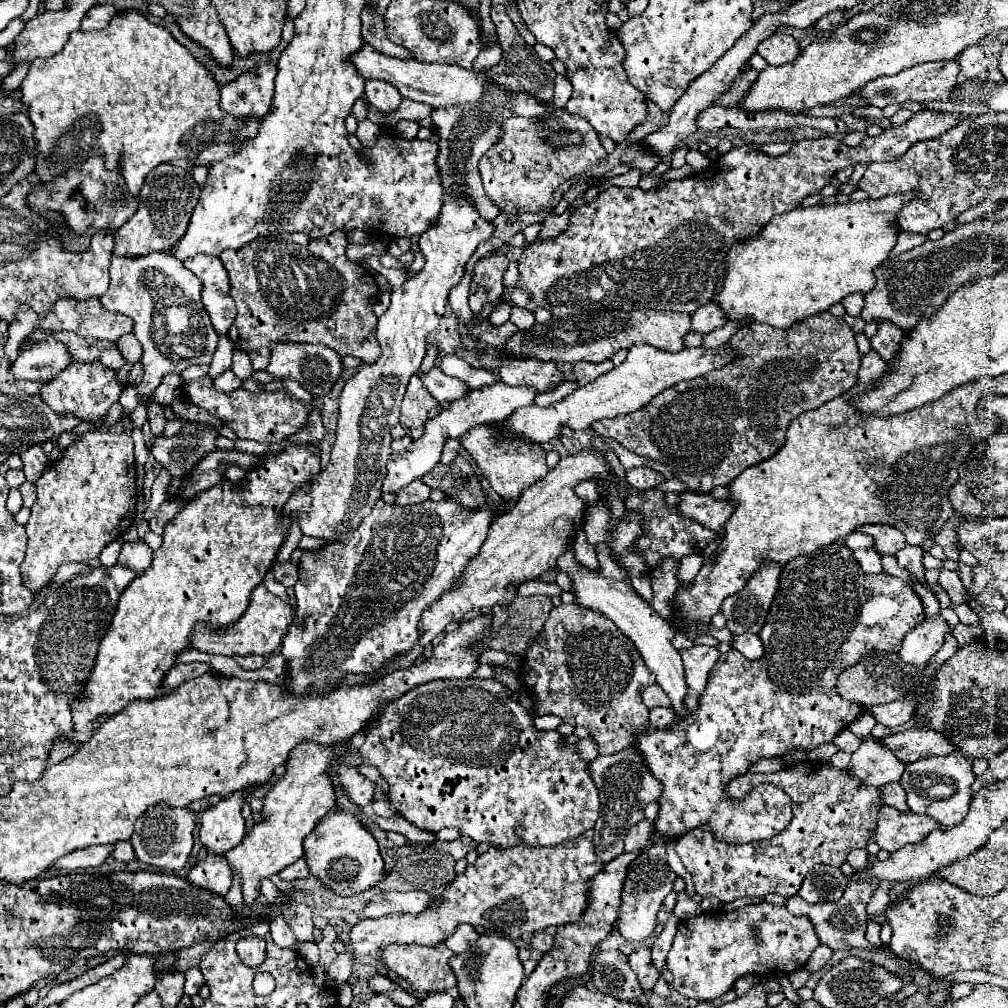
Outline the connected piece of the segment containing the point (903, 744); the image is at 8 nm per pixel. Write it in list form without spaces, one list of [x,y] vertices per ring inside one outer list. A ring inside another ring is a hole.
[[[920,728],[920,730],[904,730],[890,734],[886,738],[880,738],[880,742],[898,758],[904,760],[904,764],[910,764],[914,760],[930,758],[930,756],[944,756],[952,750],[948,740],[944,736],[938,736],[938,732],[930,728]]]

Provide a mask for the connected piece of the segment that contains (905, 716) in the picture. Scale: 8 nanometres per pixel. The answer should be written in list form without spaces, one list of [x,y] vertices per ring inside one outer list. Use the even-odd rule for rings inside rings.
[[[907,694],[904,698],[900,700],[894,700],[894,702],[888,702],[888,704],[874,705],[870,710],[872,710],[872,716],[888,726],[888,728],[894,728],[898,724],[904,724],[908,722],[914,714],[914,708],[916,708],[917,696],[915,694]]]

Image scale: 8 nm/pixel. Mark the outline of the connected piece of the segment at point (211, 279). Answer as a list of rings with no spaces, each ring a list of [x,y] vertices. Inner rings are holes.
[[[194,256],[186,260],[186,268],[192,270],[202,282],[202,304],[214,324],[214,330],[220,336],[228,334],[228,328],[236,316],[236,308],[232,296],[228,294],[228,272],[222,260],[212,256]]]

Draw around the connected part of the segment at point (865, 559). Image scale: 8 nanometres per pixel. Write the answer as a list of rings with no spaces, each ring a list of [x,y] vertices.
[[[854,550],[854,558],[866,574],[882,574],[882,556],[874,550]]]

